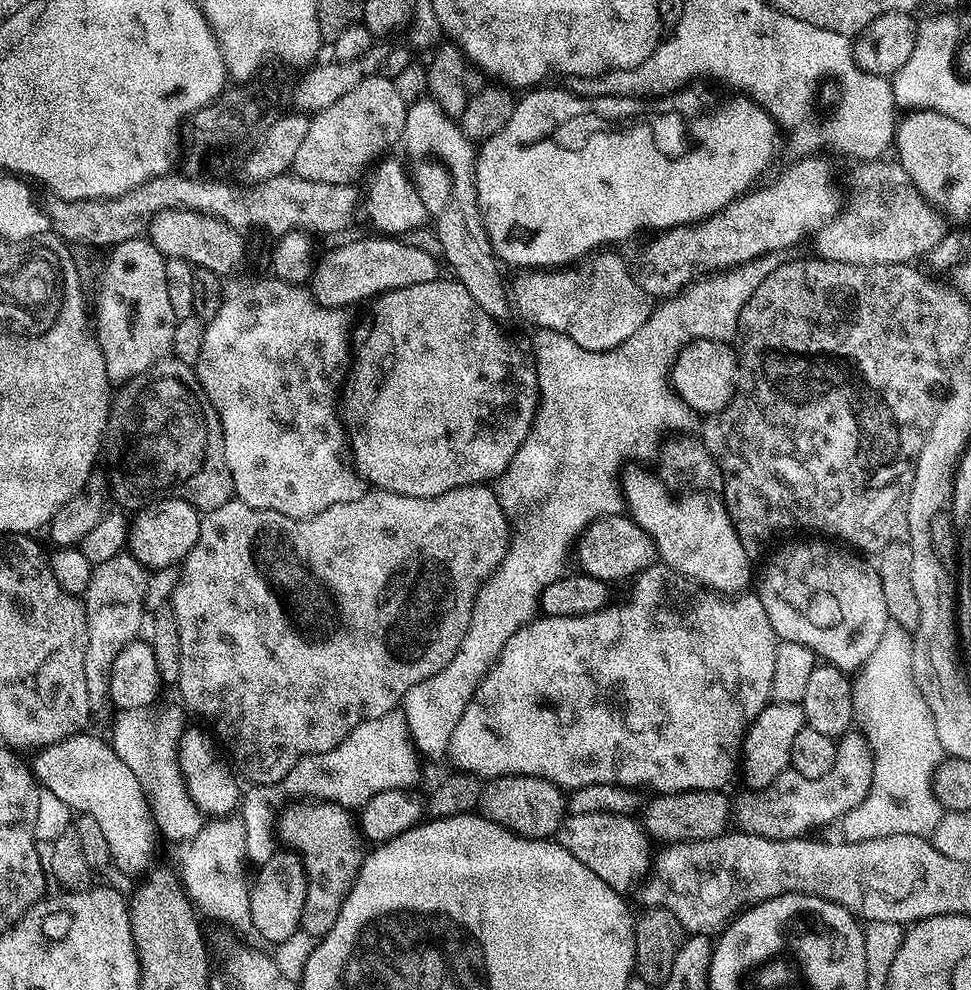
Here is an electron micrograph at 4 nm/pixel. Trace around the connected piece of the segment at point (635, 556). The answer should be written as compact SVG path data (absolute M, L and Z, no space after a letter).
M631 515L604 516L593 521L578 540L580 564L583 575L599 580L615 582L628 580L640 575L645 568L657 563L658 553L652 536L642 526L636 524Z

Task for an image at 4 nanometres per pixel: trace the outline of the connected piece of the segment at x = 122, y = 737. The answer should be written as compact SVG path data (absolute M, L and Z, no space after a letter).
M156 706L146 707L142 709L126 709L117 711L116 725L112 728L112 736L110 735L110 743L112 749L118 754L118 758L122 758L122 762L126 762L126 766L130 766L130 770L134 770L134 774L138 778L138 782L144 788L145 793L150 801L153 817L157 825L176 824L176 828L180 832L184 832L188 828L188 812L196 812L197 804L192 800L188 789L183 783L178 782L181 779L180 762L178 759L178 749L180 746L180 733L185 731L186 723L180 717L180 712L176 708L164 708L159 712Z

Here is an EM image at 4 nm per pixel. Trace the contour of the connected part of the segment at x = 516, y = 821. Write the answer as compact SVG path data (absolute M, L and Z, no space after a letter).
M494 776L480 789L479 815L528 840L555 837L566 815L566 796L557 784L537 776Z

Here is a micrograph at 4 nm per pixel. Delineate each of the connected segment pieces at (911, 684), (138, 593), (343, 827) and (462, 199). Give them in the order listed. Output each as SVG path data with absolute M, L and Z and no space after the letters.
M884 644L880 656L870 654L865 664L868 672L855 673L860 684L852 680L852 692L860 692L860 716L864 716L864 722L858 728L872 749L872 781L863 802L842 817L843 839L862 842L890 834L927 837L938 826L942 815L931 782L933 769L945 755L930 706L916 680L908 680L908 664L900 668L900 660L888 656L888 644Z
M121 554L95 565L89 576L89 585L82 595L88 627L82 671L86 674L88 707L93 713L109 710L108 691L114 660L128 643L141 635L140 623L146 620L144 591L148 573L149 569L139 564L131 554Z
M325 798L319 802L292 803L296 804L290 805L281 816L279 813L274 828L277 833L280 831L280 840L284 843L281 845L303 859L306 902L300 919L301 929L307 936L322 938L334 930L342 902L346 902L348 891L364 865L366 840L358 827L357 817L343 805Z
M421 98L409 105L402 140L405 145L408 143L408 160L412 163L410 180L420 193L430 224L432 220L436 227L443 263L452 267L451 275L470 290L470 298L474 298L486 314L503 318L508 310L510 312L510 292L500 277L501 265L488 241L488 231L484 229L476 202L478 152L473 141L464 137L459 123L447 116L431 98Z

